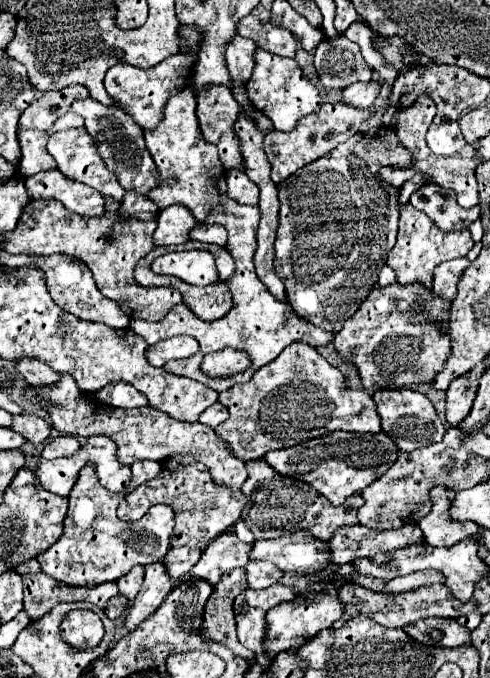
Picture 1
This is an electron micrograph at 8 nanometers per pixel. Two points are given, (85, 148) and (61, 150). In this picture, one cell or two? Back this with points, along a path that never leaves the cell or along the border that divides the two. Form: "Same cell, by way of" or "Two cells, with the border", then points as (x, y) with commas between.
Same cell, by way of (73, 148)

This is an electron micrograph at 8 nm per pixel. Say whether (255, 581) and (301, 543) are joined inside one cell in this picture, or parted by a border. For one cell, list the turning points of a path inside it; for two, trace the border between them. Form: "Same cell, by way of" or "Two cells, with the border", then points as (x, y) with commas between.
Two cells, with the border (250, 559), (272, 562), (273, 564), (276, 564), (277, 568), (280, 568), (284, 573)

